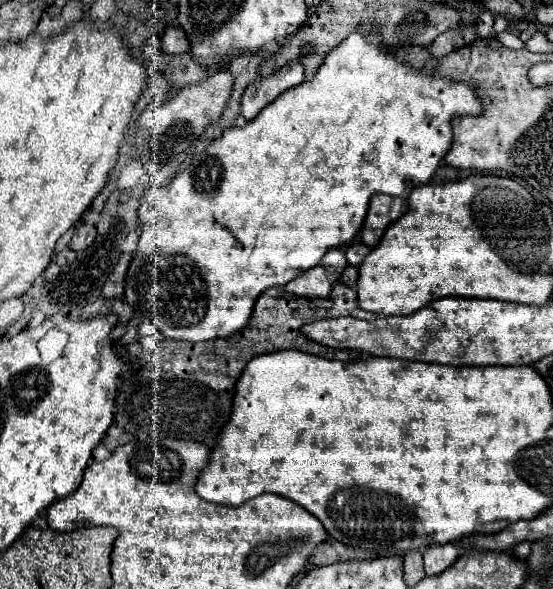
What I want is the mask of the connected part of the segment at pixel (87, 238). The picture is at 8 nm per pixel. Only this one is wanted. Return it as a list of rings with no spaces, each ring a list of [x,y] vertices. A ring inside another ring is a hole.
[[[80,223],[80,225],[76,225],[74,235],[72,235],[68,247],[72,251],[84,251],[86,247],[90,247],[94,243],[94,239],[96,239],[96,227],[94,225]]]

